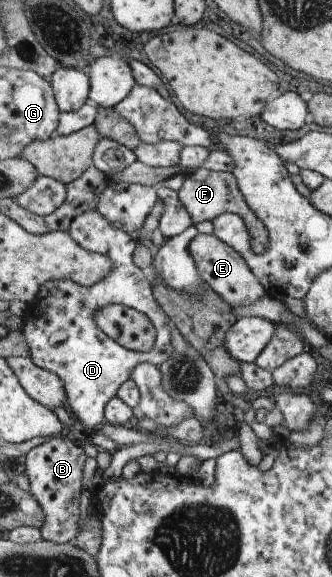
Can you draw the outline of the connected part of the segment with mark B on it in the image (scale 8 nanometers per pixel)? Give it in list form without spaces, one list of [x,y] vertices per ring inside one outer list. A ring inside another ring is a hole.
[[[67,434],[53,436],[47,443],[31,449],[21,460],[22,470],[30,482],[30,493],[43,509],[46,517],[40,528],[42,539],[47,542],[65,544],[72,542],[78,535],[79,505],[83,487],[83,471],[87,456]]]

